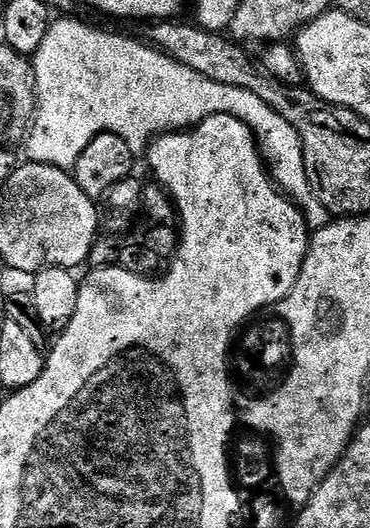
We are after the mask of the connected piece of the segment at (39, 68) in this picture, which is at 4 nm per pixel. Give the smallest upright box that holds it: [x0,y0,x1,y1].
[25,19,333,232]

